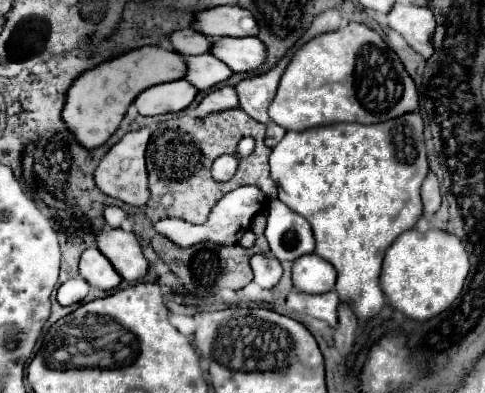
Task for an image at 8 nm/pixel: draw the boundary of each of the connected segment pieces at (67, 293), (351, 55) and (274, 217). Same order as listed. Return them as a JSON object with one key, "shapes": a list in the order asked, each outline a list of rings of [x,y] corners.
{"shapes":[[[[75,277],[75,279],[67,279],[59,289],[57,289],[57,301],[61,305],[75,305],[79,301],[85,299],[89,291],[89,285],[87,281],[83,281],[81,277]]],[[[347,23],[335,31],[321,33],[299,47],[287,69],[281,75],[277,95],[269,105],[269,117],[287,131],[305,131],[307,127],[319,127],[325,123],[379,123],[395,119],[407,111],[415,111],[417,87],[407,75],[403,63],[395,51],[381,39],[381,35],[363,23]]],[[[279,199],[269,203],[265,237],[269,241],[271,253],[279,261],[295,261],[315,249],[315,239],[307,219],[299,217]]]]}

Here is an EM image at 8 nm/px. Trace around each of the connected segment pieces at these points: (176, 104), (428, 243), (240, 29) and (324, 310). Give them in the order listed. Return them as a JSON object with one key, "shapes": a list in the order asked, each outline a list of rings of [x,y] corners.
{"shapes":[[[[177,79],[141,91],[133,105],[137,107],[139,115],[165,115],[183,111],[185,107],[191,105],[195,95],[197,95],[195,87],[191,87],[183,79]]],[[[409,229],[401,233],[385,253],[381,289],[389,303],[415,321],[427,321],[447,309],[461,293],[469,273],[465,245],[451,233],[429,229]]],[[[221,5],[195,13],[193,27],[207,37],[249,37],[257,35],[259,29],[255,19],[239,5]]],[[[291,291],[287,295],[285,305],[291,311],[307,313],[311,317],[327,321],[331,327],[337,325],[337,307],[339,307],[339,295],[335,291],[327,291],[321,295],[307,295],[299,291]]]]}

